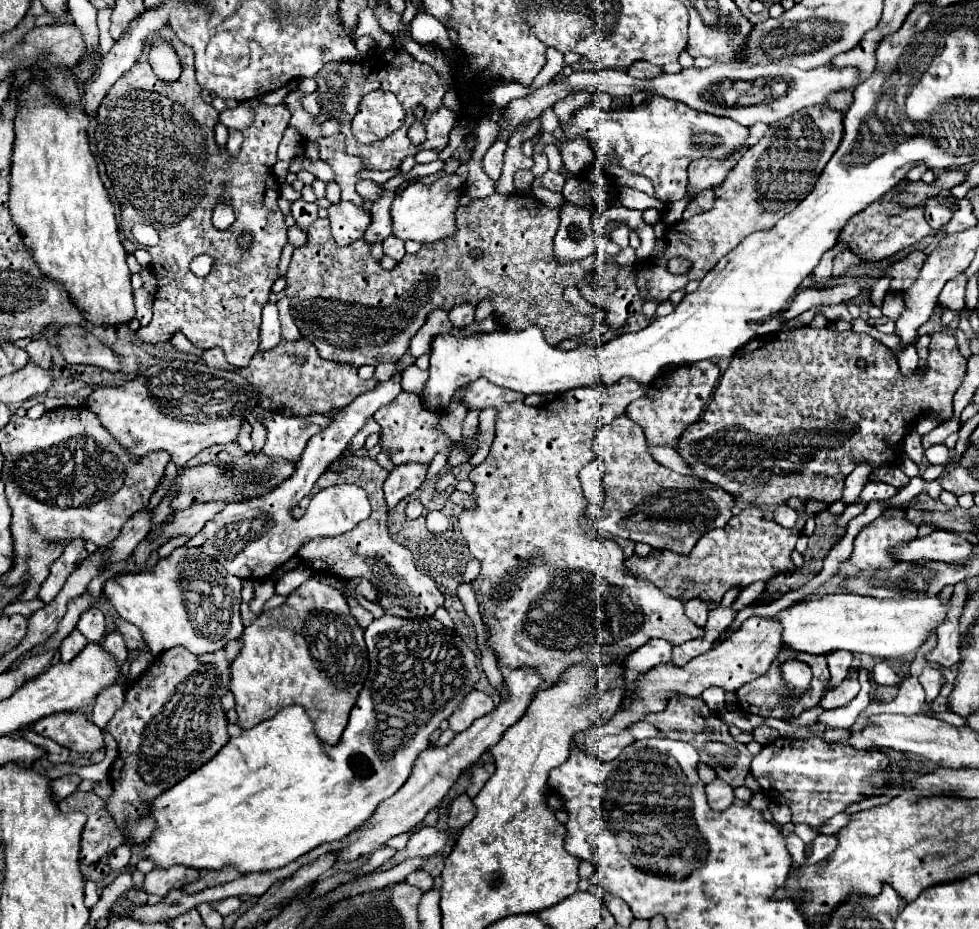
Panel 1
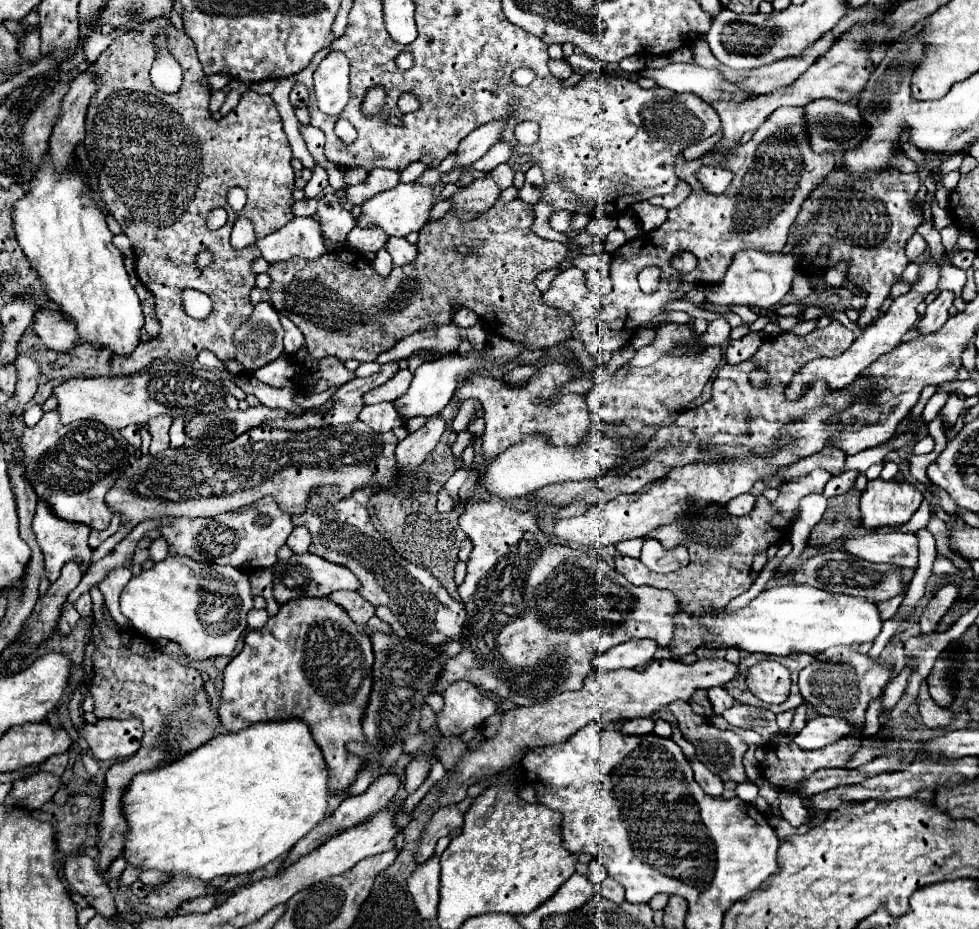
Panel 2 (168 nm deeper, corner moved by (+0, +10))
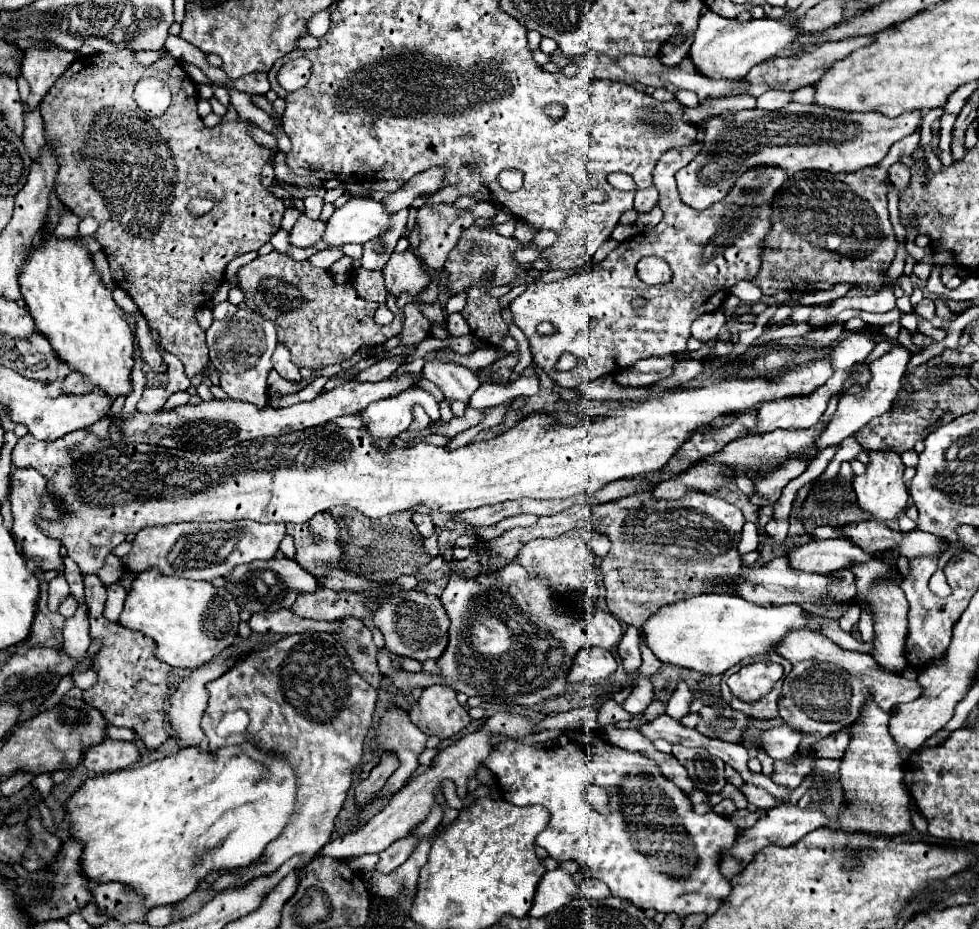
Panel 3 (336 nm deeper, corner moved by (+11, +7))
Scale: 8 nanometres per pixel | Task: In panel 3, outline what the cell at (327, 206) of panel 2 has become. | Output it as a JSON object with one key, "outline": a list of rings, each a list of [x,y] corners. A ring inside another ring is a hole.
{"outline":[[[301,215],[299,221],[291,229],[291,243],[295,247],[311,247],[321,241],[325,227],[327,227],[325,221],[309,219],[307,215]]]}

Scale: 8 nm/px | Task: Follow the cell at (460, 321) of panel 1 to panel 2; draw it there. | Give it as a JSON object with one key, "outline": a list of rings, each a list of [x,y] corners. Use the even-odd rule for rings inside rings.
{"outline":[[[460,308],[460,310],[452,316],[452,322],[454,322],[456,326],[460,326],[460,328],[470,328],[470,326],[474,326],[474,324],[478,322],[478,316],[476,316],[472,310],[468,310],[468,308]]]}

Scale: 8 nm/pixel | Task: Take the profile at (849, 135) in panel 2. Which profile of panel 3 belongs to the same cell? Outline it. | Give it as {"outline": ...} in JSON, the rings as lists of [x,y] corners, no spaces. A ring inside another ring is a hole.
{"outline":[[[789,103],[789,107],[777,111],[761,111],[761,109],[739,111],[733,115],[733,119],[713,117],[705,127],[705,147],[689,165],[679,169],[675,175],[677,189],[681,191],[683,203],[689,203],[689,207],[695,209],[705,209],[711,203],[717,203],[725,197],[725,193],[735,183],[737,175],[741,175],[741,171],[747,171],[749,167],[755,165],[785,167],[785,171],[789,171],[791,175],[805,169],[821,169],[829,173],[859,171],[863,167],[877,165],[887,155],[891,143],[911,135],[917,129],[919,121],[921,121],[919,111],[909,111],[895,119],[889,119],[881,113],[847,113],[821,105],[801,105],[801,103]]]}

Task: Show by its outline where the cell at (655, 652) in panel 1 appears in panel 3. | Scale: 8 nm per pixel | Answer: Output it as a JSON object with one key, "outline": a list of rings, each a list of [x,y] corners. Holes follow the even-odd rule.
{"outline":[[[587,647],[581,649],[573,661],[569,671],[569,683],[603,683],[603,679],[611,677],[619,667],[619,657],[601,647]]]}

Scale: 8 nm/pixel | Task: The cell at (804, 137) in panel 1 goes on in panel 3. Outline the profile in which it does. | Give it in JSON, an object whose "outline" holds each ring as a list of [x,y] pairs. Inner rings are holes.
{"outline":[[[699,141],[699,143],[693,143],[693,145],[689,145],[689,147],[685,147],[685,149],[677,151],[677,153],[675,153],[675,149],[669,149],[669,151],[665,151],[665,153],[661,155],[661,159],[657,161],[657,165],[655,165],[655,169],[653,169],[653,183],[655,183],[655,187],[659,189],[659,195],[661,195],[661,197],[659,197],[659,207],[661,207],[661,211],[663,211],[663,219],[661,219],[661,223],[659,223],[653,231],[639,233],[639,235],[635,235],[633,239],[627,239],[627,241],[619,243],[617,249],[613,249],[601,263],[597,263],[597,265],[595,265],[591,271],[587,271],[587,273],[571,275],[571,277],[559,279],[559,281],[555,281],[555,283],[543,283],[543,281],[541,281],[541,283],[529,285],[529,287],[509,305],[509,309],[511,309],[513,317],[515,317],[515,325],[517,325],[517,327],[527,335],[527,339],[529,339],[529,347],[531,347],[533,361],[535,361],[557,385],[567,387],[567,389],[575,389],[577,385],[587,383],[587,381],[595,381],[597,377],[601,377],[601,375],[605,375],[605,373],[617,373],[617,371],[621,371],[621,369],[627,369],[629,365],[633,365],[633,363],[639,361],[639,359],[663,357],[663,355],[687,351],[687,339],[691,337],[691,323],[693,323],[701,313],[711,313],[711,311],[719,309],[721,303],[723,303],[723,299],[729,295],[727,291],[729,291],[729,287],[733,287],[733,283],[737,283],[737,281],[741,281],[741,279],[749,279],[749,281],[751,281],[751,279],[755,279],[755,275],[759,273],[761,255],[763,255],[763,251],[765,251],[765,237],[767,237],[767,233],[769,233],[771,227],[773,227],[773,199],[775,199],[775,193],[781,189],[781,185],[789,179],[789,175],[787,175],[787,171],[781,169],[781,167],[753,167],[753,169],[745,171],[745,173],[735,181],[735,185],[729,189],[729,195],[725,195],[725,199],[721,199],[719,203],[713,203],[713,205],[707,207],[705,211],[697,211],[697,209],[693,209],[693,207],[689,207],[689,205],[685,205],[685,203],[681,201],[681,195],[679,195],[677,185],[675,185],[675,173],[677,173],[681,167],[685,167],[685,165],[693,159],[693,155],[697,155],[697,153],[701,151],[701,145],[703,145],[703,143]],[[645,255],[655,255],[655,257],[661,257],[661,259],[665,259],[665,261],[669,263],[669,267],[671,267],[671,271],[673,271],[673,277],[671,277],[669,283],[663,283],[663,285],[645,285],[645,283],[639,279],[635,265],[637,265],[637,261],[639,261],[641,257],[645,257]],[[633,297],[645,297],[645,299],[647,299],[647,305],[645,305],[645,309],[643,309],[641,313],[631,311],[631,299],[633,299]],[[539,321],[549,321],[549,323],[557,329],[557,335],[547,335],[547,337],[537,335],[535,327],[537,327]],[[565,351],[569,351],[569,353],[573,353],[573,355],[579,357],[579,365],[577,365],[573,371],[557,371],[557,369],[555,369],[555,363],[557,363],[559,355],[565,353]]]}

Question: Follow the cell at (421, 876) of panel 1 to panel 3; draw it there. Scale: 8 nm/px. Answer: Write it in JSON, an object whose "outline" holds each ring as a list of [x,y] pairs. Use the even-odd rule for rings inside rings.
{"outline":[[[407,835],[407,837],[403,837],[403,839],[397,839],[397,841],[391,843],[385,851],[379,853],[381,861],[377,863],[377,869],[379,869],[381,873],[395,871],[399,865],[403,865],[403,863],[409,859],[409,855],[413,853],[413,849],[417,847],[419,841],[421,841],[421,837],[417,837],[417,835],[413,835],[413,837]]]}

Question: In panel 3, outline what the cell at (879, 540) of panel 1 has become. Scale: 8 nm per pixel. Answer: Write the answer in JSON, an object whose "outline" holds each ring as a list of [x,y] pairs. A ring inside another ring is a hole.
{"outline":[[[871,451],[869,453],[869,465],[867,465],[867,471],[865,475],[859,475],[853,479],[853,489],[857,493],[857,503],[859,507],[873,515],[875,519],[881,519],[881,521],[891,521],[891,519],[897,519],[909,505],[909,493],[907,493],[907,487],[903,483],[903,461],[897,453],[891,453],[891,451]]]}

